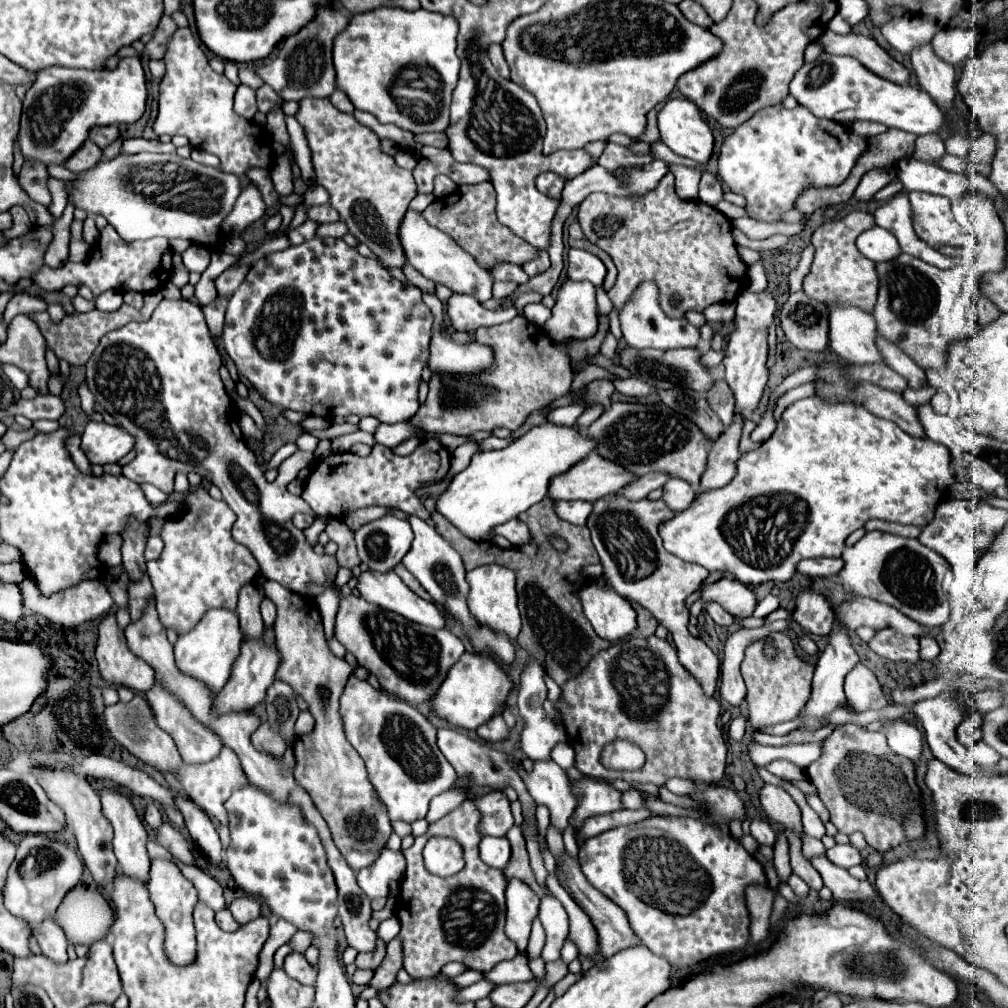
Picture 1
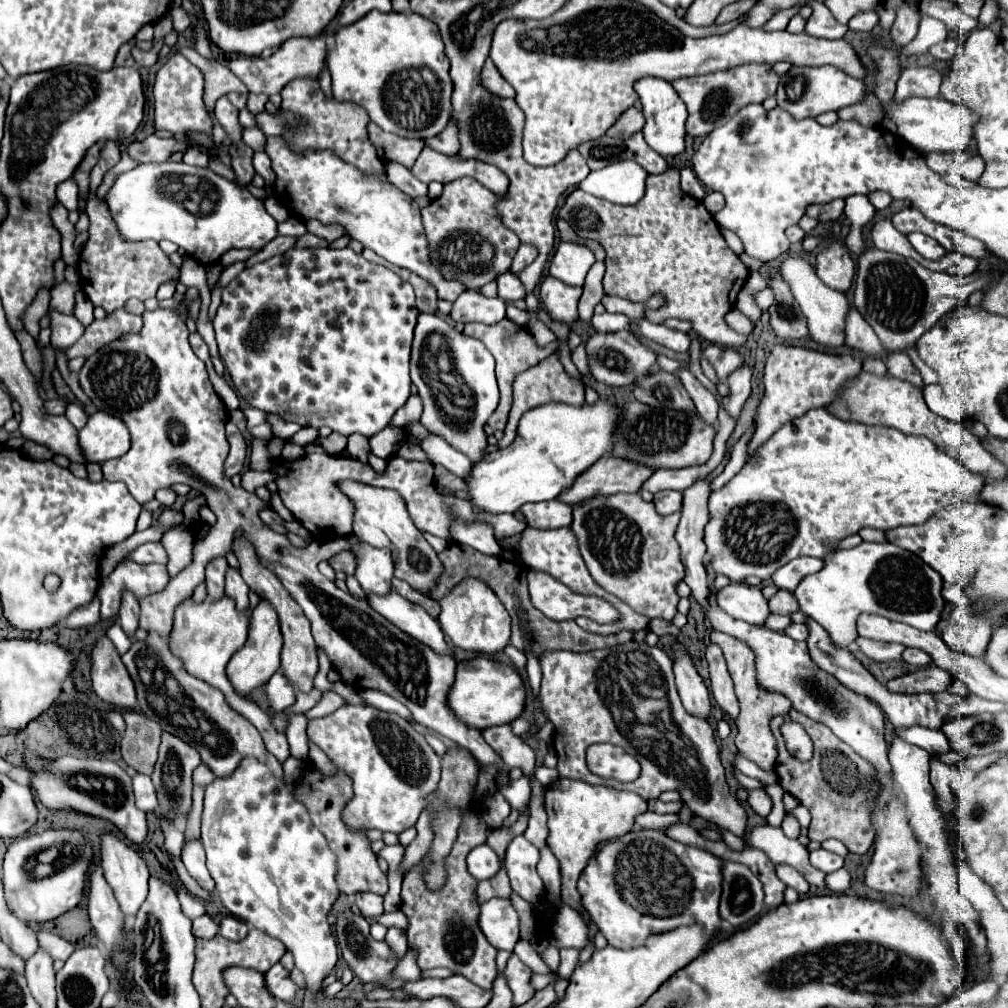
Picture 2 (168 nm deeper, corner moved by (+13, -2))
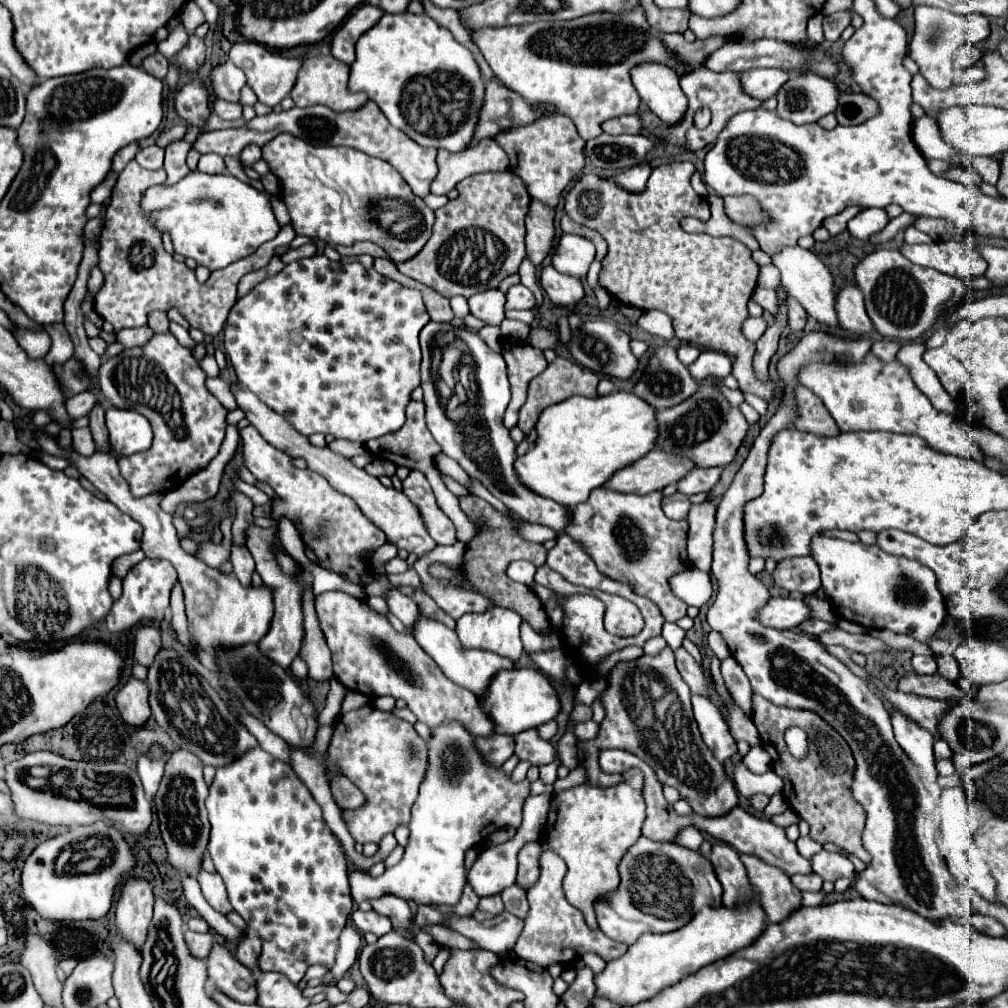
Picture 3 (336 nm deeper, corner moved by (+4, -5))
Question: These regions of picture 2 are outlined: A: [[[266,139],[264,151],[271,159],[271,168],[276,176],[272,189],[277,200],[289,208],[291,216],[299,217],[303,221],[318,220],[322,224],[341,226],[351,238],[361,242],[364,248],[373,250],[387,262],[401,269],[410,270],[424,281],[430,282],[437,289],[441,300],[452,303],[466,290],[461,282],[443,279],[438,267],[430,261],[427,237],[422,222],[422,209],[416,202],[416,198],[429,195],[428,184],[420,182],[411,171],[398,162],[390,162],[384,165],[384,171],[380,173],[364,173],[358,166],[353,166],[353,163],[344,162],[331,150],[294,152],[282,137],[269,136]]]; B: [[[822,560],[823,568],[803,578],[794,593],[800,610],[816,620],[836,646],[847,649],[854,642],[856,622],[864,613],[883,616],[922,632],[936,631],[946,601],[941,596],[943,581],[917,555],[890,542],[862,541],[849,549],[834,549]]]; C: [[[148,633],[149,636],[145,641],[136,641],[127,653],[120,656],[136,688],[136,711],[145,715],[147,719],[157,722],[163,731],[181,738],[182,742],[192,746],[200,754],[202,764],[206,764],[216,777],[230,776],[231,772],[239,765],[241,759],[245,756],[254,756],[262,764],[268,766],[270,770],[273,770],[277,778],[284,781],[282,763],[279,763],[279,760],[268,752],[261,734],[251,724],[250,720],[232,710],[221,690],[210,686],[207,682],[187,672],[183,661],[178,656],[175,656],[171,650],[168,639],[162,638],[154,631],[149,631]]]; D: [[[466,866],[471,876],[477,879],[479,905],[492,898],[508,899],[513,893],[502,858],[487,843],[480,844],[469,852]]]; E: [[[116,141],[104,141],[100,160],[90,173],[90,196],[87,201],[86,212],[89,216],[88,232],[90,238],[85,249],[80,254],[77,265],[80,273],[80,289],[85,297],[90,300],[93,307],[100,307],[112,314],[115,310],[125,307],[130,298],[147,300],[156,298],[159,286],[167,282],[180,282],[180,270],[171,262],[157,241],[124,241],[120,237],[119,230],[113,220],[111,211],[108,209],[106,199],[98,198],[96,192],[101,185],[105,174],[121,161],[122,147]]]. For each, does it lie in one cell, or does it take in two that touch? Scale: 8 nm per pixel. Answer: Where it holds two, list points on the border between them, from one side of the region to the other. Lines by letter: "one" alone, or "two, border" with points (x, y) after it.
A: two, border (385, 170), (386, 178), (392, 184), (415, 199)
B: one
C: one
D: two, border (502, 866), (496, 874), (477, 882)
E: one

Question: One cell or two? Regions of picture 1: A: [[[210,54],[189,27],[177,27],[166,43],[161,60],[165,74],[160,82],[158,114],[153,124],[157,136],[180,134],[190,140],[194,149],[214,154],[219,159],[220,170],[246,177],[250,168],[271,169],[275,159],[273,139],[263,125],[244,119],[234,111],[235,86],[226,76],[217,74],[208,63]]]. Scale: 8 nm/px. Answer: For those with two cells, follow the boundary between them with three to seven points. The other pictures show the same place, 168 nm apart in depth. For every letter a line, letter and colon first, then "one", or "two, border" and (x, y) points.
A: one

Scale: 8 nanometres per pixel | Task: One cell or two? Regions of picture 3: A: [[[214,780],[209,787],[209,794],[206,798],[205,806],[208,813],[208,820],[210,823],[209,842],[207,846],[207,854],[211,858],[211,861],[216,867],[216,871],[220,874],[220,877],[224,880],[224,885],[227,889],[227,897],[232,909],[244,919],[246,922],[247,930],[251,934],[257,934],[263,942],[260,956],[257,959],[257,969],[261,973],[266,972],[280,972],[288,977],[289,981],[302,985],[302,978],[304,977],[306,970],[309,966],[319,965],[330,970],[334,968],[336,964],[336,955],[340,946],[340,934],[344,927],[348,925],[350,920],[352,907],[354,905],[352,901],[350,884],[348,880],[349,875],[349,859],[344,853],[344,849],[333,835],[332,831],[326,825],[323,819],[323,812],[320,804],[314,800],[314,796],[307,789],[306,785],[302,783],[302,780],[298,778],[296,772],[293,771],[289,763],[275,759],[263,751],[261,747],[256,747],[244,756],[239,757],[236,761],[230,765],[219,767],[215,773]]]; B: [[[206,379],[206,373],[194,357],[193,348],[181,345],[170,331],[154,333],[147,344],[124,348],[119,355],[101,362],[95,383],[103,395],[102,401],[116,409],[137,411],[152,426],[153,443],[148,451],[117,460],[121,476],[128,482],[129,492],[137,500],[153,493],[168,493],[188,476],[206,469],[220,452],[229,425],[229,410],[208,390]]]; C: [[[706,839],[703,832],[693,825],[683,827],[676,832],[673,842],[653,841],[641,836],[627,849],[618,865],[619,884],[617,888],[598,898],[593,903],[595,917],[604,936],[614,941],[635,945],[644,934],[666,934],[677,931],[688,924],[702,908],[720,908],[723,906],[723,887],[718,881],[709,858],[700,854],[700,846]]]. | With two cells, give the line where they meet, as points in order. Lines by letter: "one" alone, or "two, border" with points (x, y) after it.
A: two, border (263, 942), (265, 940), (272, 941), (298, 957), (308, 966)
B: one
C: two, border (672, 843), (686, 847), (699, 850)

